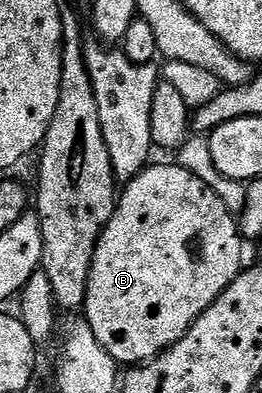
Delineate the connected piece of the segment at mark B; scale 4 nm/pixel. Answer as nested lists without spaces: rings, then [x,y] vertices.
[[[171,162],[172,164],[157,163],[149,165],[132,183],[128,183],[122,188],[115,204],[115,211],[111,214],[110,221],[105,225],[105,229],[97,241],[97,249],[93,253],[93,265],[87,282],[85,318],[93,329],[93,337],[97,337],[97,341],[101,341],[103,348],[120,365],[148,363],[149,360],[156,359],[162,351],[166,351],[174,343],[181,341],[181,337],[185,337],[185,333],[191,328],[193,321],[197,321],[197,317],[201,313],[205,313],[205,309],[209,309],[209,305],[213,305],[213,301],[217,301],[217,297],[221,297],[221,293],[225,293],[227,286],[238,277],[240,271],[245,267],[245,262],[243,263],[245,240],[240,232],[236,216],[229,209],[225,209],[225,205],[221,205],[217,193],[213,193],[213,189],[209,189],[209,185],[205,185],[205,181],[193,177],[193,173],[189,173],[189,169],[180,167],[174,162]]]

